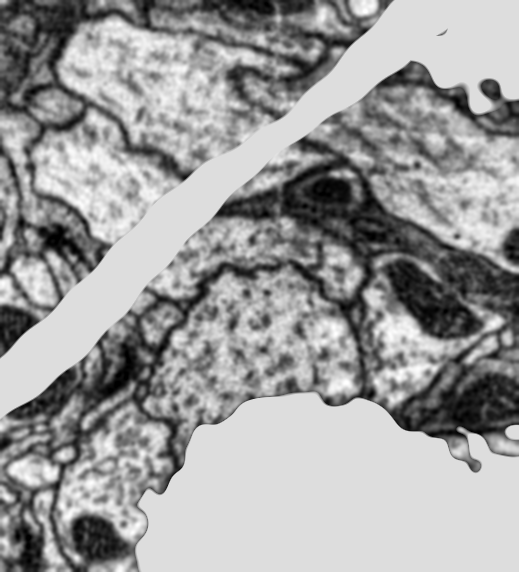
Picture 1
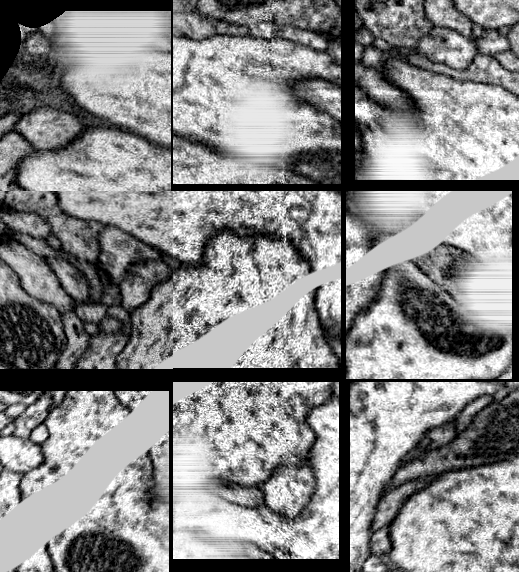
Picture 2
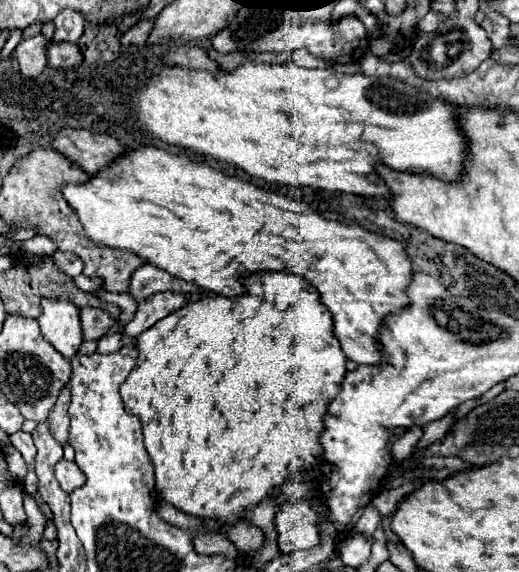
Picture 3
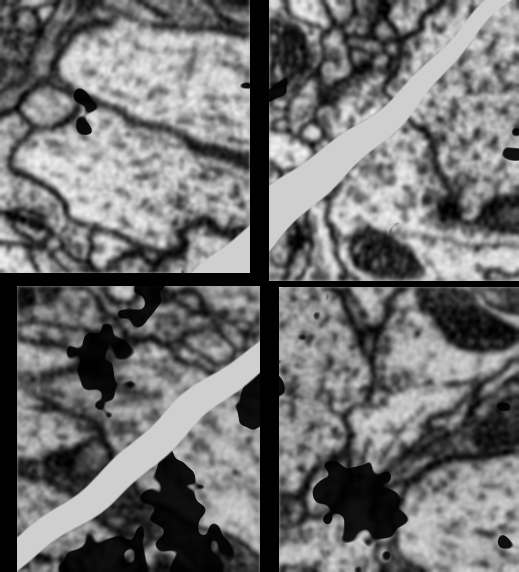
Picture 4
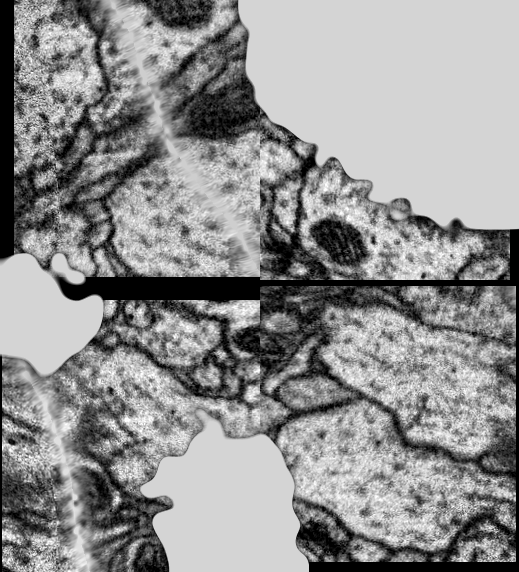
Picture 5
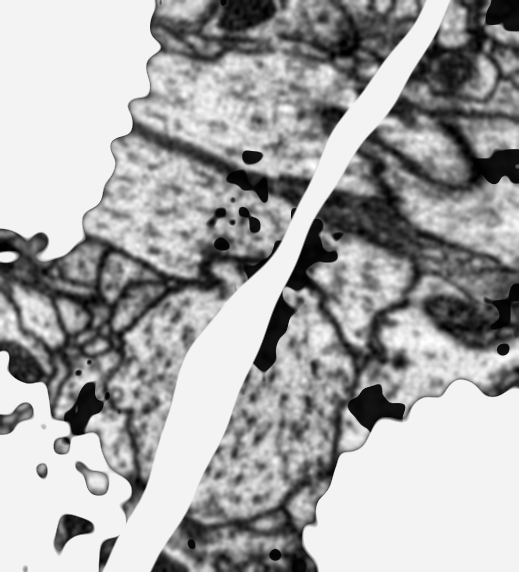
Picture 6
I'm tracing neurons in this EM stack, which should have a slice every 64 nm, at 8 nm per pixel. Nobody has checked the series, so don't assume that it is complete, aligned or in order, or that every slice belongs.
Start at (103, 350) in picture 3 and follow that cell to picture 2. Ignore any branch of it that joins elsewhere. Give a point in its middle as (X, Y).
(110, 325)

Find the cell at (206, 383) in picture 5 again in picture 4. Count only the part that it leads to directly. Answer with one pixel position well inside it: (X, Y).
(209, 342)

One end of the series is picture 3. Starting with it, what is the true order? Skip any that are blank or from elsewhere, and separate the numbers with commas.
3, 6, 2, 4, 1, 5

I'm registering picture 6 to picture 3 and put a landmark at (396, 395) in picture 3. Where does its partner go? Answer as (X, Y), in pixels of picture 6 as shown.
(406, 399)

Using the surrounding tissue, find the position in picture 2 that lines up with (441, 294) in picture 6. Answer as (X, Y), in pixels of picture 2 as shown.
(420, 292)

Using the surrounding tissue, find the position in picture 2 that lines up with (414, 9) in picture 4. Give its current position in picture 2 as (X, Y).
(140, 279)

